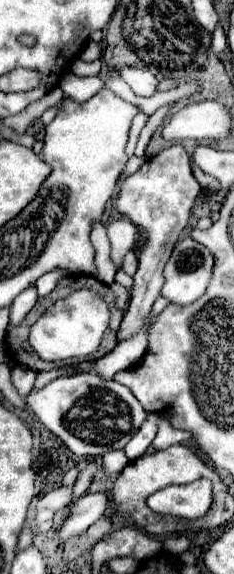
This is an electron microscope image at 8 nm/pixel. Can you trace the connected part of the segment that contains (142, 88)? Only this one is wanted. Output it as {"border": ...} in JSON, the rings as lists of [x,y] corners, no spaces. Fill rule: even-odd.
{"border":[[[117,67],[117,73],[119,77],[137,93],[137,95],[143,95],[143,97],[151,97],[155,93],[155,87],[157,87],[157,79],[149,73],[149,71],[141,71],[137,67]]]}

